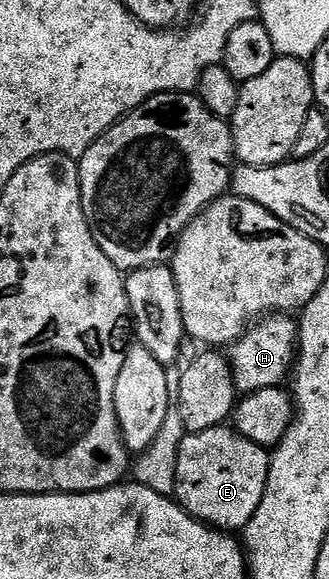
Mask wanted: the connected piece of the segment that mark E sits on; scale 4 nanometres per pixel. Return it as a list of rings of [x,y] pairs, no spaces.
[[[230,425],[205,432],[184,433],[177,452],[177,484],[174,499],[189,516],[204,526],[224,532],[241,532],[253,520],[253,512],[267,491],[271,456],[268,447],[253,444]]]

